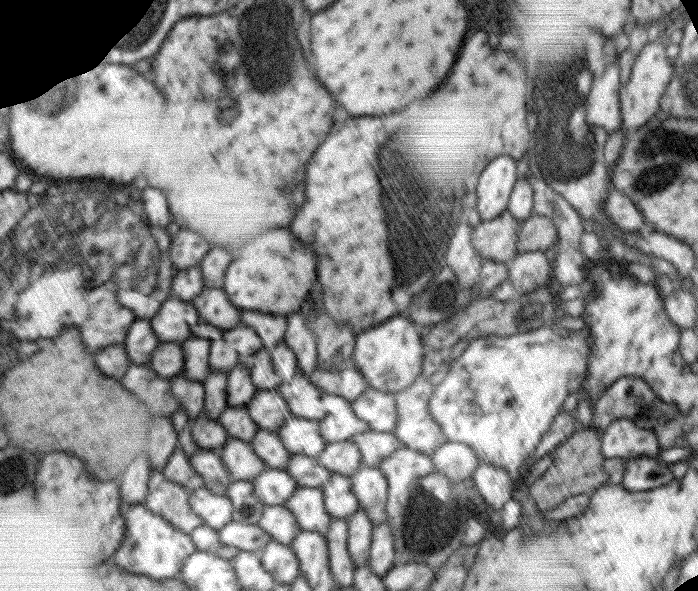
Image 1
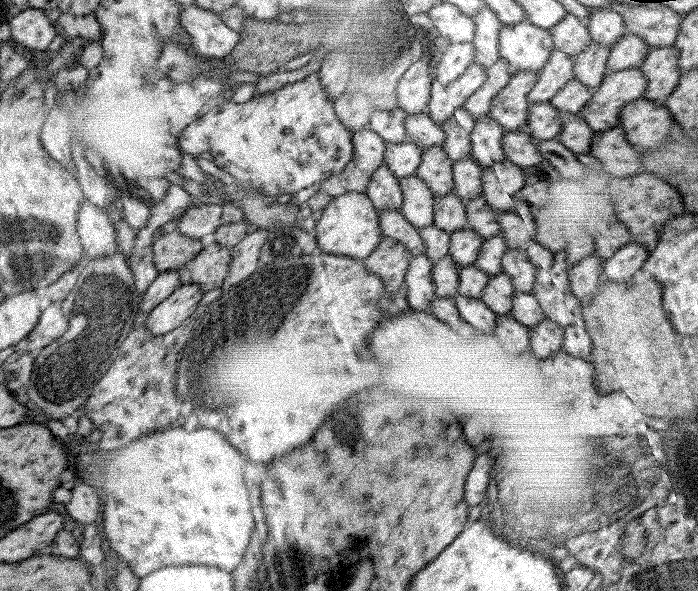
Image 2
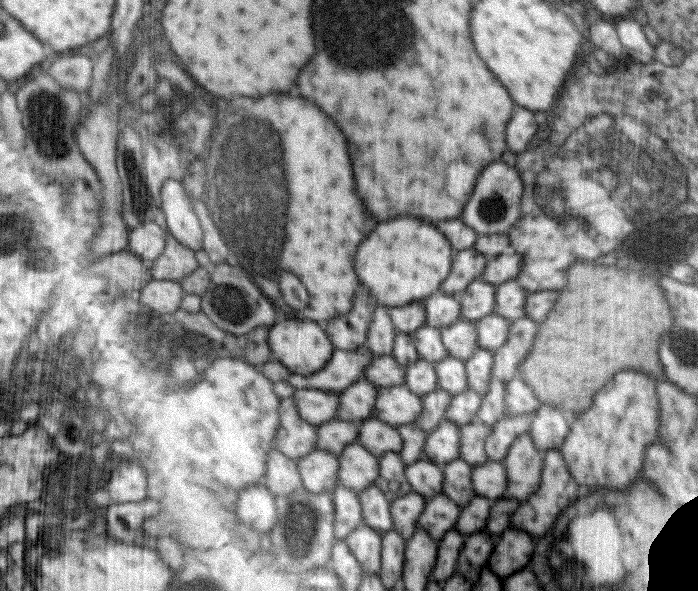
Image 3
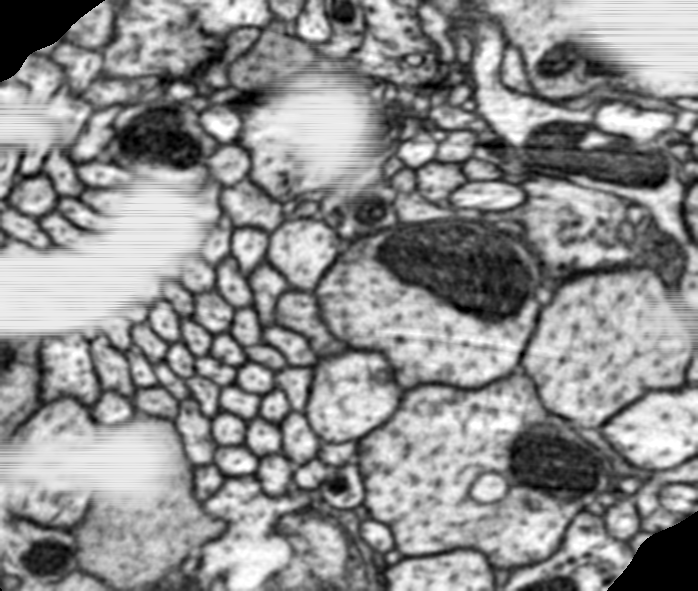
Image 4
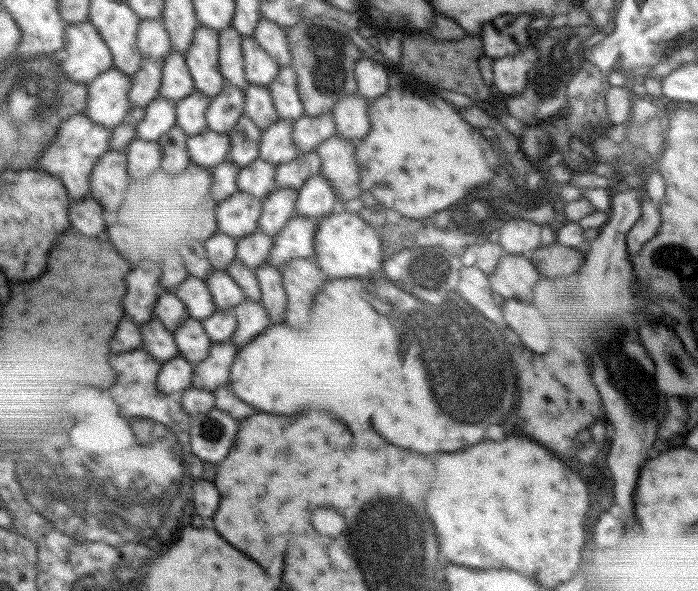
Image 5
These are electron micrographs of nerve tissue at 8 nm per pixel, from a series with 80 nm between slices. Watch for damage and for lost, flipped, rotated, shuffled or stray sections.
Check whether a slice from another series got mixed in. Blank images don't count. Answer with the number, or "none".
none

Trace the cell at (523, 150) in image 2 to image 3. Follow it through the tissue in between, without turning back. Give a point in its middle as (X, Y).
(439, 512)

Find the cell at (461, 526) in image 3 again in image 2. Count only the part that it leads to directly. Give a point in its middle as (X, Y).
(563, 161)

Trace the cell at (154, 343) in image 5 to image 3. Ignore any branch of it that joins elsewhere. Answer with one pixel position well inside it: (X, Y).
(509, 301)

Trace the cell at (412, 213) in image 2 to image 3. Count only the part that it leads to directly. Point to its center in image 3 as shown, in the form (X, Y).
(354, 403)

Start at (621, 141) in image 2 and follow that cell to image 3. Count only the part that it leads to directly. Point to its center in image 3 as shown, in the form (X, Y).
(510, 549)

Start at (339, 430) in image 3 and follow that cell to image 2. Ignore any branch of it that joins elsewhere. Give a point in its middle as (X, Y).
(404, 160)

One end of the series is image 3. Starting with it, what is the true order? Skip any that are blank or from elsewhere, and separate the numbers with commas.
3, 5, 4, 1, 2

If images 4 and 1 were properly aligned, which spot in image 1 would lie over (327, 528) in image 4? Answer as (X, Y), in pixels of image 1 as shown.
(146, 254)

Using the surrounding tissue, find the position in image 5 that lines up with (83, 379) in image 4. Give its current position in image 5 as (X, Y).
(72, 178)

